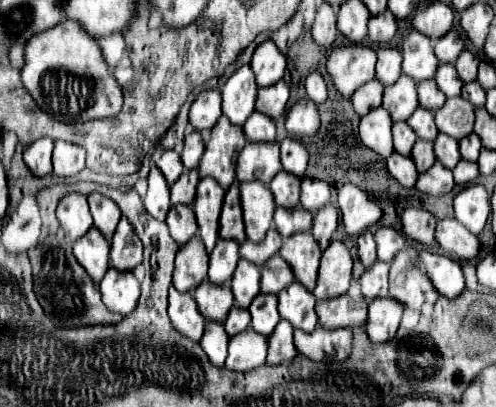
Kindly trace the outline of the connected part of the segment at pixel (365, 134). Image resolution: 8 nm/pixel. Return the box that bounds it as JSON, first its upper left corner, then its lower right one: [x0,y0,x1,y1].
[360,107,394,157]

